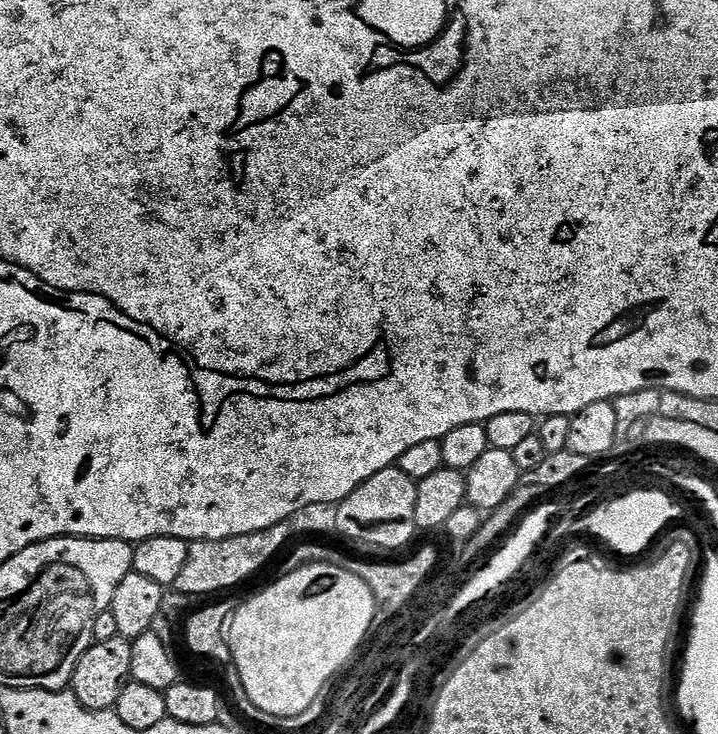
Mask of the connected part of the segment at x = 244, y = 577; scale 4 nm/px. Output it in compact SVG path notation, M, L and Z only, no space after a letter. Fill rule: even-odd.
M315 504L298 510L290 518L278 522L261 532L238 534L221 540L193 540L188 545L188 558L182 574L178 574L174 588L184 596L208 596L211 592L224 592L236 588L256 576L291 540L299 536L324 536L338 529L338 510L334 504Z

